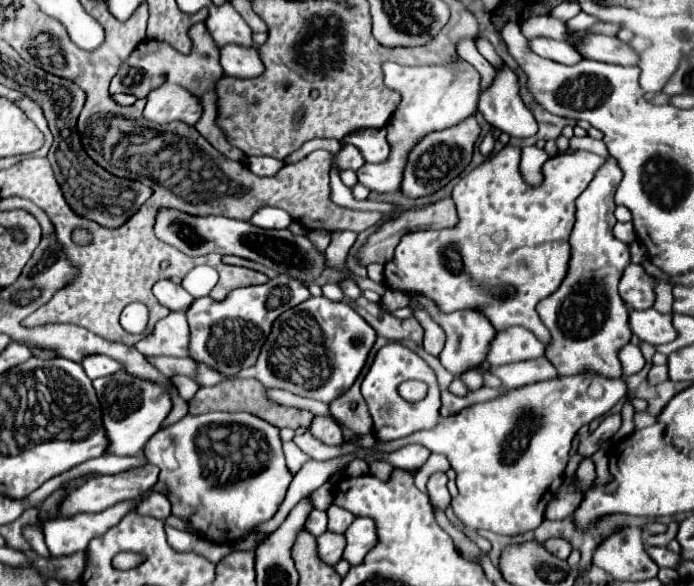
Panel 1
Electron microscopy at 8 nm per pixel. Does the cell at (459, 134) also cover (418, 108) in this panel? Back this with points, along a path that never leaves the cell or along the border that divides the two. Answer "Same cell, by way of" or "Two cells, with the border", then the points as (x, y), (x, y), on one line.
Two cells, with the border (401, 190), (404, 167), (406, 166), (406, 159), (410, 149), (415, 147), (415, 144), (424, 135), (453, 127), (461, 123), (466, 117), (474, 114)

